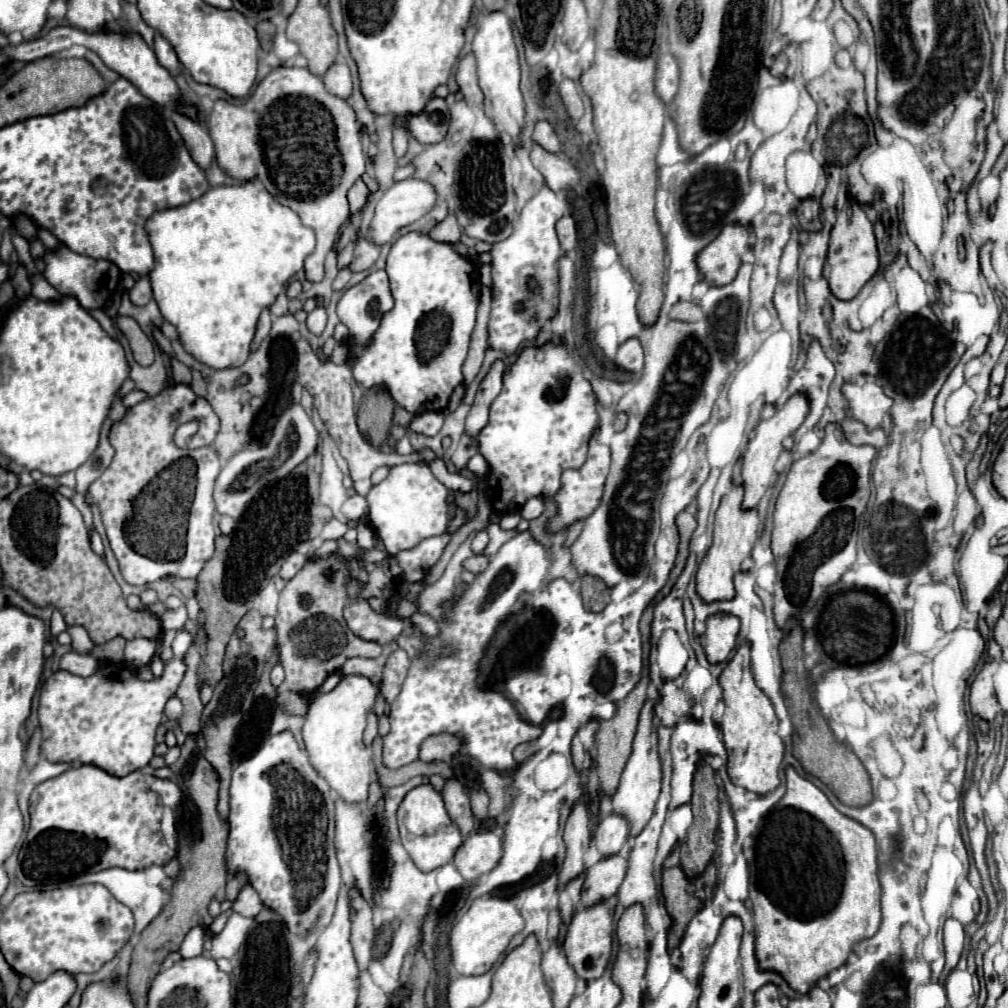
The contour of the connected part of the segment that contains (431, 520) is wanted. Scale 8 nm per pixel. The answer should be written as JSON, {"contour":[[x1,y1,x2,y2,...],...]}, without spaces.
{"contour":[[394,465,388,477,374,485,366,497,368,521,382,539,388,555,416,547,422,539,446,533,448,525,448,489,432,475,428,465]]}

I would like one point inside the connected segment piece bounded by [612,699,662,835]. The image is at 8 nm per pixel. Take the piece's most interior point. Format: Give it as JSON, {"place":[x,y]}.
{"place":[639,788]}

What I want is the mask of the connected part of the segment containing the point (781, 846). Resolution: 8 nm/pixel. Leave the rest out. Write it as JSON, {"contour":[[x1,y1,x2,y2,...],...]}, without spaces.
{"contour":[[794,767,786,769,786,795,778,801,778,805,764,817,762,827,756,835,756,859,752,863,752,873,750,873,750,901,754,907,754,925,756,925,756,959,762,971,776,971,784,977,784,981,798,993,810,991,818,983,818,979,826,977,830,971,838,969,844,965,846,957,850,955,852,947,862,941,872,937,878,927,880,927,880,883,878,883,878,873,876,873,876,841,874,835,860,825,854,819,848,819,846,815,838,813,834,805,828,801,828,797,808,779,796,773]]}

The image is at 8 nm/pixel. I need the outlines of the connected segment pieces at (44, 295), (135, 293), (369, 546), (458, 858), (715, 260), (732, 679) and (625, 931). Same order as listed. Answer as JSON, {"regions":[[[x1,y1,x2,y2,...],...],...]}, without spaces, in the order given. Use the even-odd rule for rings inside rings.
{"regions":[[[36,275,36,277,32,279,32,295,34,295,36,299,46,299,46,301,50,301,50,299,60,301,60,299,62,299,60,293,58,293,42,275]],[[140,277,134,287,130,289,130,301,138,307,146,305,148,301,152,299,152,285,150,285,150,279,148,277]],[[360,521,358,523,358,547,362,553,368,553,374,549,374,533,370,529,370,525,366,521]],[[476,831,470,833,458,851,454,853,454,867,462,873,466,881,476,881,480,875,494,869,498,859,502,857,502,841,492,831]],[[726,225,720,235,698,253,696,265,708,285,722,287,734,281,742,255,750,247,748,237,748,227]],[[742,643,720,675,726,711,722,717,722,735,728,751,728,775,734,785,764,795,778,787,778,767,784,757,784,743,778,737,778,719,770,699,758,689,750,669,750,645]],[[640,903,630,905,616,927,616,935,620,945,624,947,638,947,646,941,646,919,644,919,644,907]]]}

